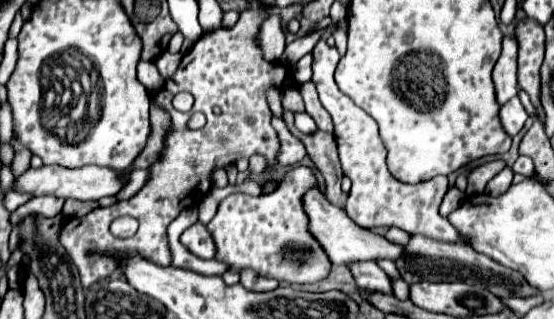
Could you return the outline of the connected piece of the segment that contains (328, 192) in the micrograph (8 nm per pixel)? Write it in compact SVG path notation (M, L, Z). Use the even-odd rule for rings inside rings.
M285 111L285 123L291 129L291 133L295 137L299 137L303 141L303 145L307 147L307 155L313 159L315 167L321 171L323 179L325 179L325 197L333 203L333 205L344 209L345 201L347 201L347 193L341 189L341 163L337 161L337 147L335 147L335 139L331 139L333 135L317 131L315 135L303 135L293 127L293 115L289 111Z

